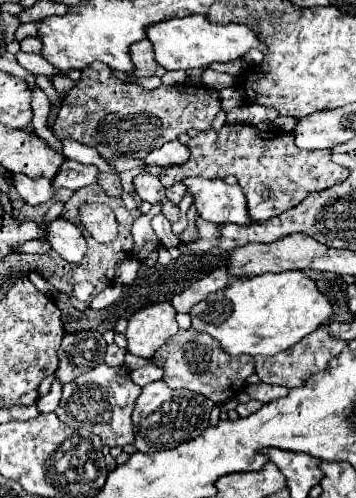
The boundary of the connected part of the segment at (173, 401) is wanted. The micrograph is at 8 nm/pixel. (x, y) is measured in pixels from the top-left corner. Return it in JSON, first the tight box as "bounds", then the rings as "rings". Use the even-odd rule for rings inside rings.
{"bounds":[132,381,214,453],"rings":[[[154,381],[148,387],[142,387],[140,397],[132,413],[134,423],[134,445],[142,453],[154,453],[162,449],[174,449],[180,443],[196,439],[208,427],[208,415],[214,403],[192,391],[172,391],[164,381]]]}

